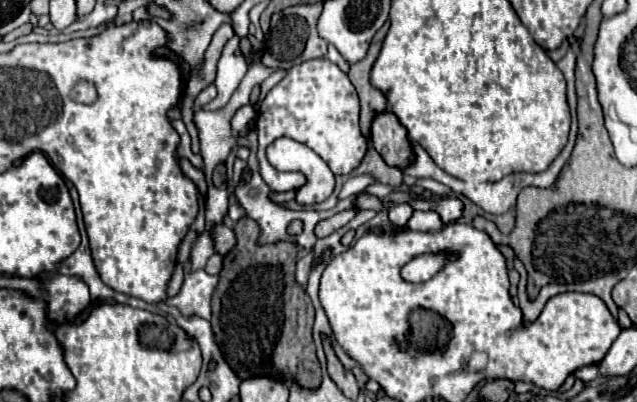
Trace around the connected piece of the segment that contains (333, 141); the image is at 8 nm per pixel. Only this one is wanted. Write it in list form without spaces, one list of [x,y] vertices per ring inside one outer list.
[[[327,58],[301,62],[299,66],[293,66],[287,72],[287,76],[265,96],[265,100],[259,106],[257,134],[259,134],[259,148],[257,148],[259,170],[261,178],[265,180],[271,192],[299,190],[305,184],[305,176],[301,172],[277,172],[267,162],[265,150],[279,136],[289,136],[297,142],[307,144],[327,162],[327,166],[335,176],[351,174],[367,154],[367,140],[361,136],[359,130],[357,92],[349,76]]]

